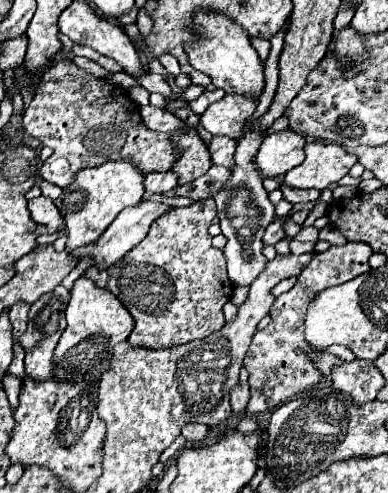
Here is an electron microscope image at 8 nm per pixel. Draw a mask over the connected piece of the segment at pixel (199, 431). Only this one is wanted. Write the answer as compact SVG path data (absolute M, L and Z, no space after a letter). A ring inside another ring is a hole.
M186 424L182 430L182 436L192 444L202 442L206 438L206 434L208 434L208 428L204 424Z

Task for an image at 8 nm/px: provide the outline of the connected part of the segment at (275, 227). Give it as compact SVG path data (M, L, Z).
M278 220L278 222L272 222L268 228L266 228L266 232L264 232L264 246L270 246L270 244L276 244L278 240L282 240L286 234L284 234L284 230L282 230L282 220Z

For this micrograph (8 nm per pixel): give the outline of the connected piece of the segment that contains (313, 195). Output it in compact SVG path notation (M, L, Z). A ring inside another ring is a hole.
M282 184L280 190L284 194L284 200L288 200L292 204L306 204L306 202L314 202L320 198L320 190L296 190L286 184Z

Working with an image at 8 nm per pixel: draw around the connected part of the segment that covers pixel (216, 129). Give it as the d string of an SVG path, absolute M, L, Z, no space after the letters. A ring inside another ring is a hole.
M226 94L222 100L214 102L206 114L202 114L200 124L214 136L238 140L244 134L244 124L256 112L256 106L256 98L246 98L244 94Z

